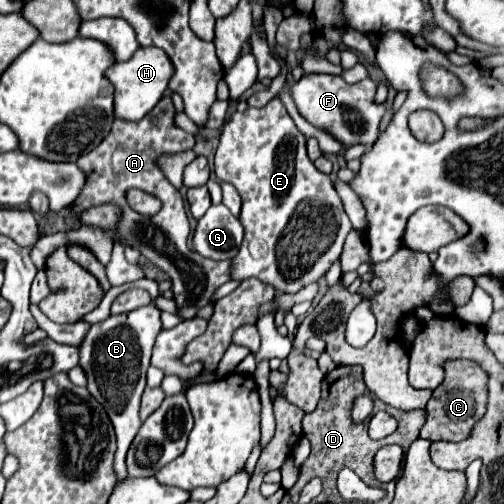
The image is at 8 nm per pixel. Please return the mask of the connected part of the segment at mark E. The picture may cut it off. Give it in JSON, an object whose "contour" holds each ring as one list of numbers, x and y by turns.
{"contour":[[280,98,270,100,264,108,248,108,244,114,232,114,222,128,214,172,220,182,230,182,242,198,240,222,244,226,244,242,236,258,232,258,232,280,258,278,264,284,270,284,276,292,296,294,304,286,318,282,340,258,352,224,342,208,342,200,334,190,330,176,320,172,310,162,306,154,306,136,296,128]]}

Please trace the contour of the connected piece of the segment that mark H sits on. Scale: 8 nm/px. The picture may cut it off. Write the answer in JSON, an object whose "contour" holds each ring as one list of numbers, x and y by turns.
{"contour":[[156,46,140,48,130,60,114,64,108,68,106,78,114,84,114,108,116,108,116,118,122,120,142,120,164,96,168,90,172,76,172,62,168,54]]}

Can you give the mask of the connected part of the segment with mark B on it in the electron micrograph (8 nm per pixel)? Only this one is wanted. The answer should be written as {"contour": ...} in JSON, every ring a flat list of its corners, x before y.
{"contour":[[146,304,132,312,110,316,100,324,92,324,88,336,80,344,80,366,88,374,88,390,104,406,116,428,118,450,114,456,114,472,118,482,128,478,124,458,136,432,140,430,140,396,146,386,146,370,150,366,152,346,160,330,160,310,154,304]]}

